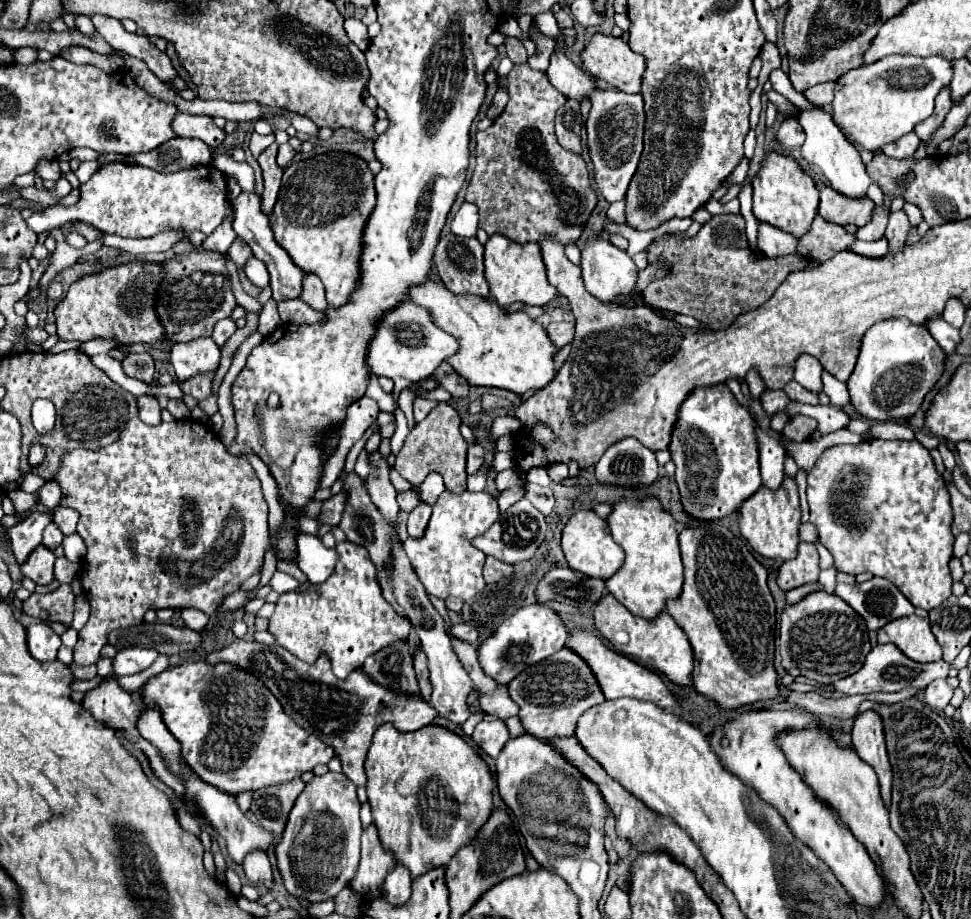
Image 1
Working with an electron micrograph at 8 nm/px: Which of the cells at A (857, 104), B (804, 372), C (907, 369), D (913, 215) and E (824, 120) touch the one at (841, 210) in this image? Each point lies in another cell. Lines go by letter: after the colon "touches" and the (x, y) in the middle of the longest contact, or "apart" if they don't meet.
A: apart
B: apart
C: apart
D: apart
E: touches (845, 195)

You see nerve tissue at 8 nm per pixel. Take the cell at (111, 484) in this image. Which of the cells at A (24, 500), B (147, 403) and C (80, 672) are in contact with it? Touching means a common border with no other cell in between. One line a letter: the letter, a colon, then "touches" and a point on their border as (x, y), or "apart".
A: apart
B: touches (148, 423)
C: touches (84, 665)

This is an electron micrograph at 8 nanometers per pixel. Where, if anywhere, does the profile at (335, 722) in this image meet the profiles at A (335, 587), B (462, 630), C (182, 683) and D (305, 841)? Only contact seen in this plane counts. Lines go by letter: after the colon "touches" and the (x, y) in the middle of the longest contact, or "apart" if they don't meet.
A: touches (315, 661)
B: apart
C: touches (277, 701)
D: touches (349, 779)

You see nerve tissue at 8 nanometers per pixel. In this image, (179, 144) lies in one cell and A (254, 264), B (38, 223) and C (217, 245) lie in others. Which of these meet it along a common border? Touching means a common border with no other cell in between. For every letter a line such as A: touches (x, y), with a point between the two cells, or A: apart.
A: apart
B: touches (171, 172)
C: apart

